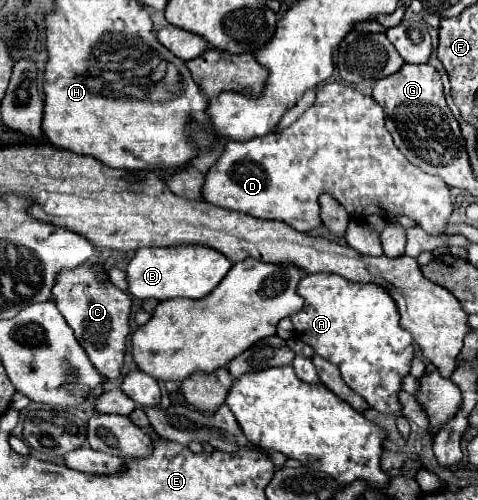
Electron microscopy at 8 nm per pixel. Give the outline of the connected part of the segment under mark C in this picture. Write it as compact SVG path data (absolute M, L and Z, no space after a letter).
M88 261L76 269L62 271L56 279L52 293L56 297L56 307L60 309L68 325L74 329L74 335L88 353L90 361L102 375L106 375L108 379L116 379L124 363L128 339L132 333L128 325L132 301L124 291L116 289L114 285L102 283L102 277L92 273L90 265L92 263Z

